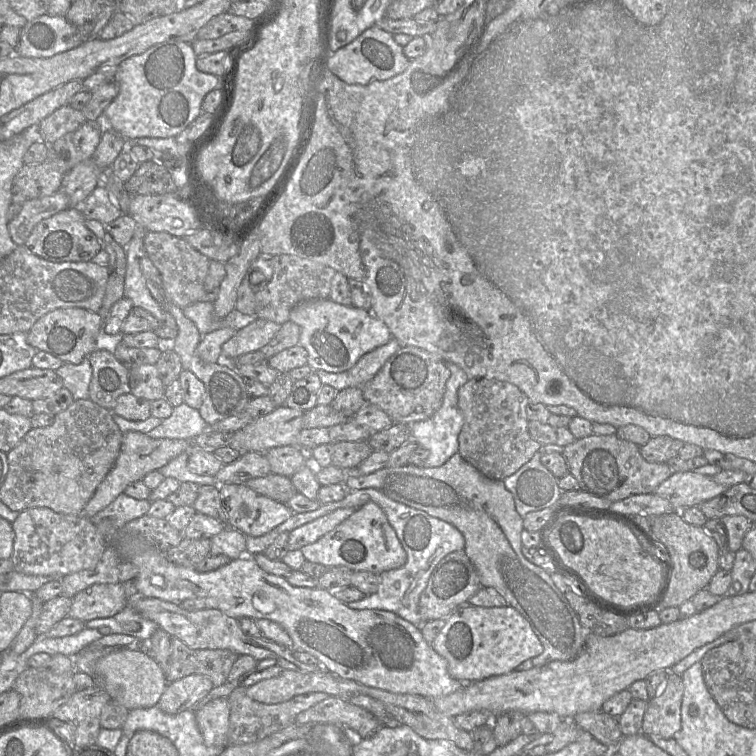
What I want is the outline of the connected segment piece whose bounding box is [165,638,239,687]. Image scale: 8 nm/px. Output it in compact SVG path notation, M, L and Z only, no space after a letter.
M171 638L171 653L166 664L167 683L192 674L209 678L214 687L227 681L239 655L228 649L192 649L178 638Z

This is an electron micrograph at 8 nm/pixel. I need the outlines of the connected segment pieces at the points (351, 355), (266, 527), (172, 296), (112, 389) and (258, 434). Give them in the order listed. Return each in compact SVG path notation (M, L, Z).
M330 299L301 302L291 310L289 320L300 327L299 345L307 351L307 364L313 371L348 371L364 354L387 344L392 338L385 323L371 311L344 306Z
M245 484L219 485L220 499L227 515L228 527L242 532L245 536L262 536L291 517L293 512L285 504L256 493Z
M147 232L144 237L144 248L148 258L160 273L167 302L183 309L193 303L208 300L204 282L210 260L188 244L184 237L167 232Z
M95 349L88 359L92 367L89 399L103 408L113 410L117 398L130 393L130 371L106 349Z
M286 405L254 419L229 437L229 446L243 452L265 453L274 447L294 445L303 429L305 412Z

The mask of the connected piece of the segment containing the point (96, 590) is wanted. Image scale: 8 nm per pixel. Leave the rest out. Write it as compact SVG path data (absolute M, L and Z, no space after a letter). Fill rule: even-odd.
M123 583L94 584L72 598L68 616L87 622L113 617L126 606Z

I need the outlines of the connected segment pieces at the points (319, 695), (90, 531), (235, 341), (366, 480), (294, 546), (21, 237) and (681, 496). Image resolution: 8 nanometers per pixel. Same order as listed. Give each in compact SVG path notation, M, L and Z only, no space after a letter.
M239 685L228 697L230 709L228 745L253 743L281 731L293 724L299 713L329 697L328 694L323 692L309 692L294 696L290 700L278 704L264 704L247 696L246 689Z
M48 507L23 510L12 522L15 533L11 561L16 572L26 575L61 578L82 570L93 569L100 561L106 542L95 524L84 515L67 515Z
M256 318L246 327L237 330L222 346L222 359L235 361L240 356L261 350L275 336L280 325Z
M455 453L450 459L439 467L423 467L416 466L412 464L406 464L404 466L399 467L384 467L380 470L377 470L368 475L349 475L348 471L346 472L346 479L343 482L347 490L358 490L358 489L366 489L366 488L374 488L384 495L389 497L390 499L403 503L407 506L415 508L417 510L421 510L429 514L430 516L439 518L457 528L464 536L465 539L465 547L464 552L472 562L475 567L477 574L479 576L479 581L481 587L491 587L494 588L507 602L507 604L513 608L515 608L530 624L534 633L540 640L543 645L543 652L532 659L530 659L535 667L544 666L552 661L570 661L576 658L585 646L585 640L587 636L587 630L581 625L578 613L573 610L570 606L569 602L566 600L564 595L560 592L560 590L554 585L551 580L550 574L547 573L544 569L534 565L529 562L522 554L522 541L521 541L521 533L524 530L523 526L523 517L518 514L515 508L515 502L512 494L506 489L503 480L495 480L486 477L482 473L480 473L475 467L469 464L467 461L463 459L463 457L459 453Z
M341 508L289 532L288 550L300 550L312 544L347 519L356 508Z
M58 190L50 196L27 199L17 216L8 221L8 230L17 246L25 244L34 227L70 206L70 200L63 190Z
M686 471L672 473L654 493L668 500L675 512L680 512L688 507L699 507L702 502L722 494L728 488L716 483L711 477Z

